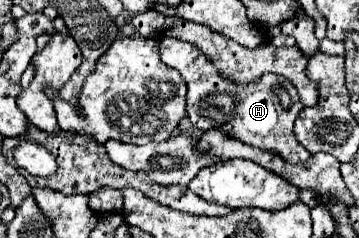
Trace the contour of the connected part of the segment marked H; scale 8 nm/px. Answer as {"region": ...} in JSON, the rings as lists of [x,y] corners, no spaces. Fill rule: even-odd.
{"region":[[[173,37],[161,39],[161,59],[183,75],[187,89],[189,89],[187,91],[187,115],[197,129],[201,131],[219,129],[221,133],[233,139],[239,139],[251,147],[273,151],[291,165],[305,163],[311,157],[311,153],[297,141],[293,133],[293,123],[299,111],[303,109],[303,103],[299,101],[295,87],[287,79],[281,79],[279,75],[263,75],[261,83],[237,87],[235,83],[221,79],[221,75],[217,75],[217,69],[197,51],[197,47],[193,47],[191,43],[173,39]],[[277,87],[289,93],[291,97],[289,109],[285,109],[283,103],[279,101],[279,95],[275,91]]]}

